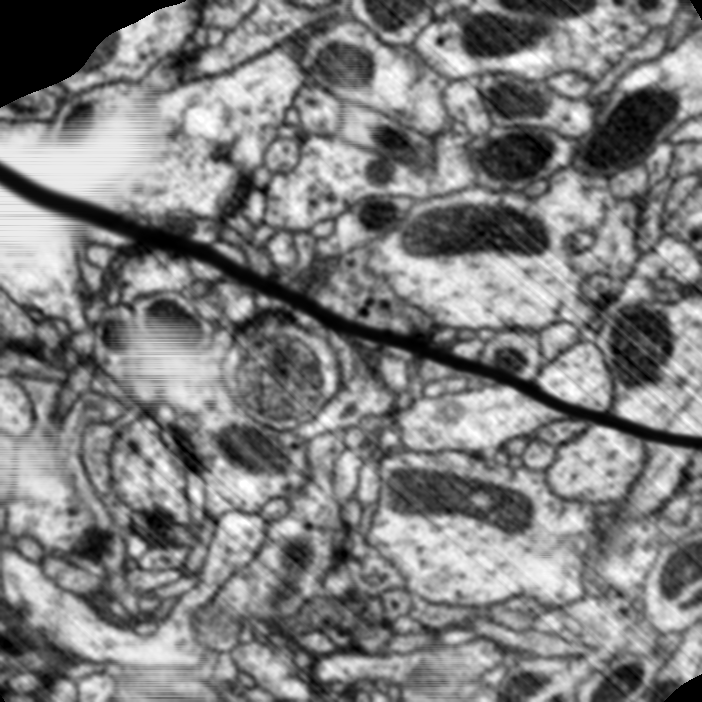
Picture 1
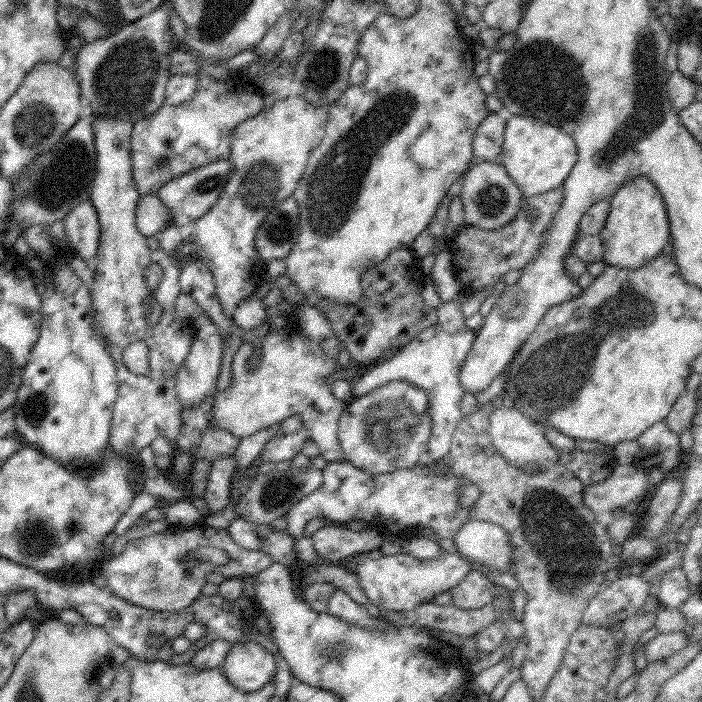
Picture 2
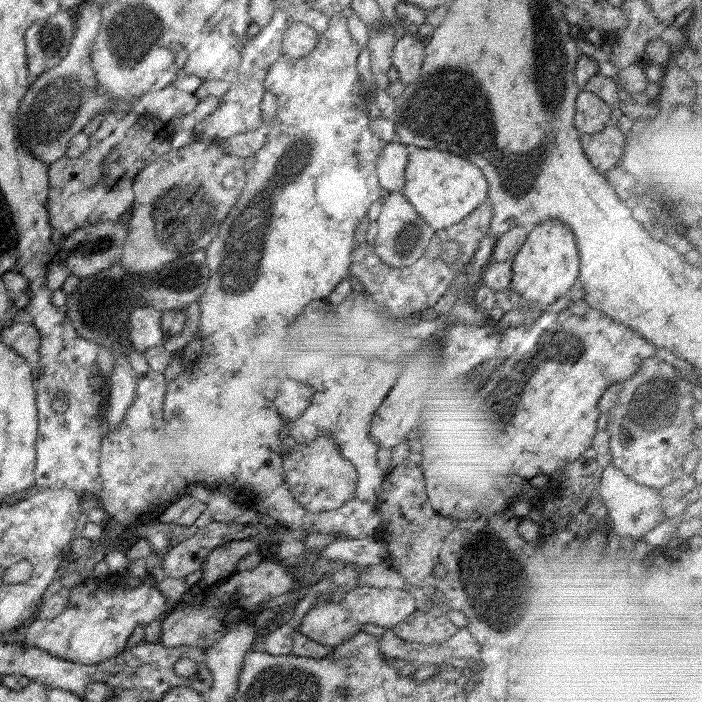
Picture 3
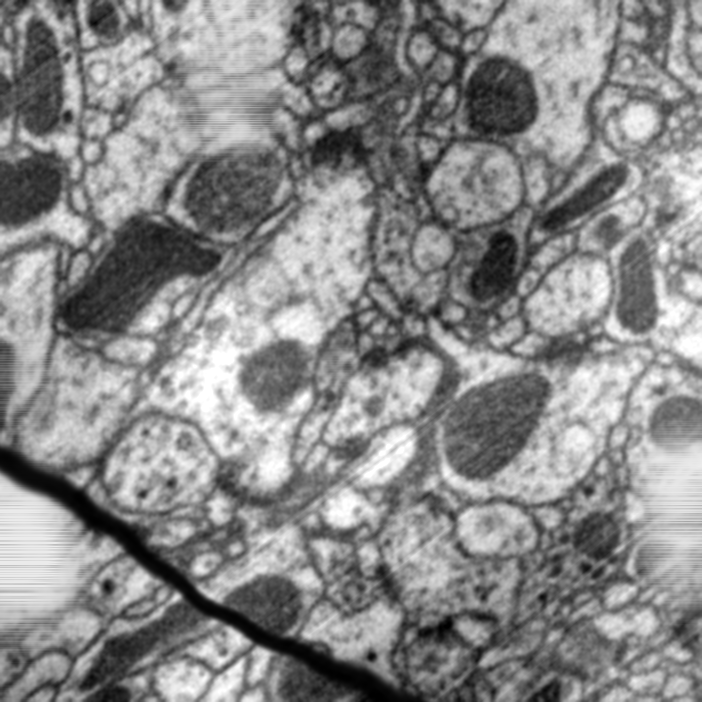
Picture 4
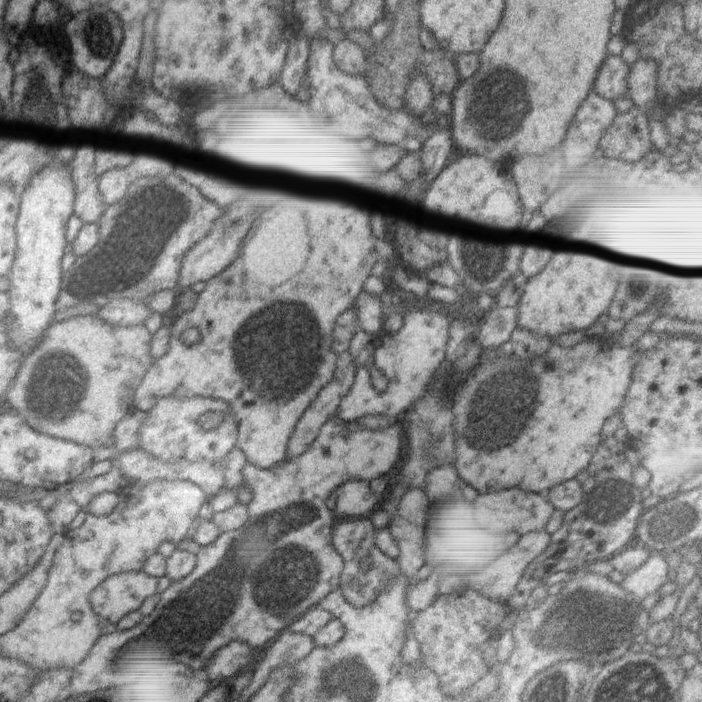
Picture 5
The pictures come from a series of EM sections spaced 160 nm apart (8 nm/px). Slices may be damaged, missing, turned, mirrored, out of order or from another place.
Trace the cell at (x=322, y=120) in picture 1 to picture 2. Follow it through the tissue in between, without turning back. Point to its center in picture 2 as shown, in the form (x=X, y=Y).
(x=151, y=216)

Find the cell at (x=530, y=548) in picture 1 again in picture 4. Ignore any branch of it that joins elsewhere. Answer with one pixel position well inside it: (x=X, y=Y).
(x=528, y=430)

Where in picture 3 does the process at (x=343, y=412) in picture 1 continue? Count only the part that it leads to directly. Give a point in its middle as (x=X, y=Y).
(x=349, y=389)

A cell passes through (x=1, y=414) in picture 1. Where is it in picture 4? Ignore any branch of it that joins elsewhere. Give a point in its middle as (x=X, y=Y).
(x=180, y=683)

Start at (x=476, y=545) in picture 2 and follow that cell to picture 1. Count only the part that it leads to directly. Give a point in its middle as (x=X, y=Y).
(x=52, y=619)

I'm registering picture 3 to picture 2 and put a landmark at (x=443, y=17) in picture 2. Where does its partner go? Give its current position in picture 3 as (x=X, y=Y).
(x=347, y=54)

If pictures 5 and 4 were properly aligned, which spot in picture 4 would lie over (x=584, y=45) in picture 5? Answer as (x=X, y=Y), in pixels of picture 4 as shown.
(x=586, y=27)

